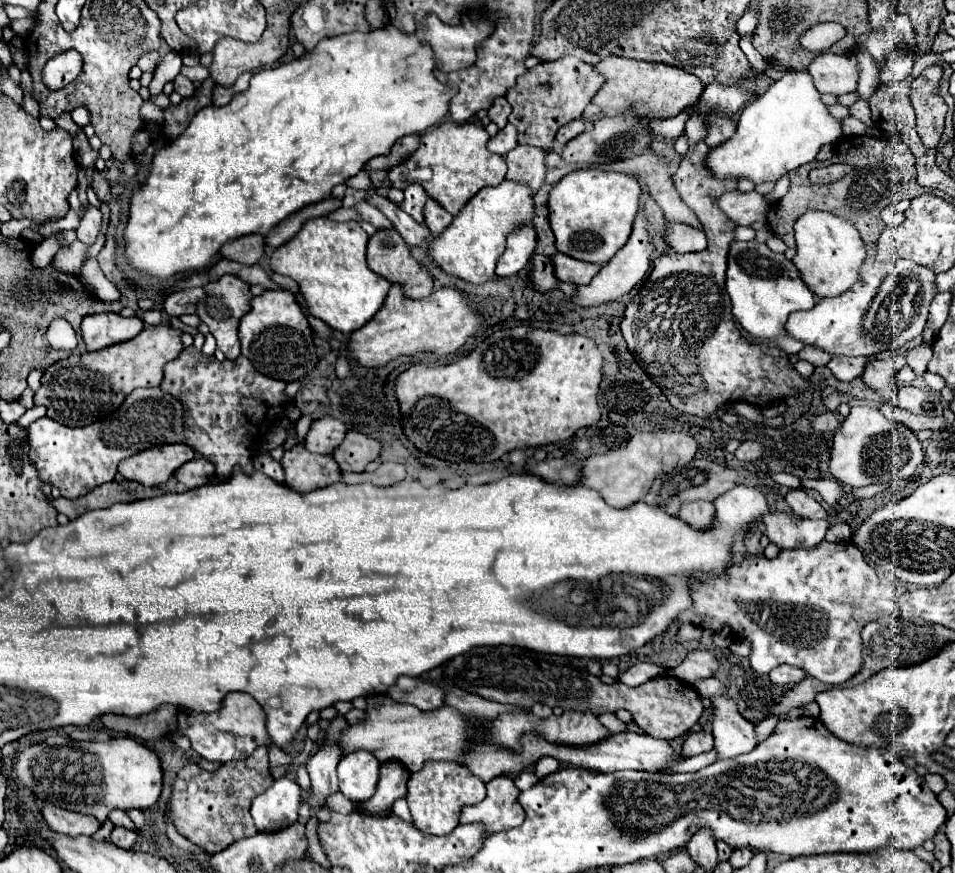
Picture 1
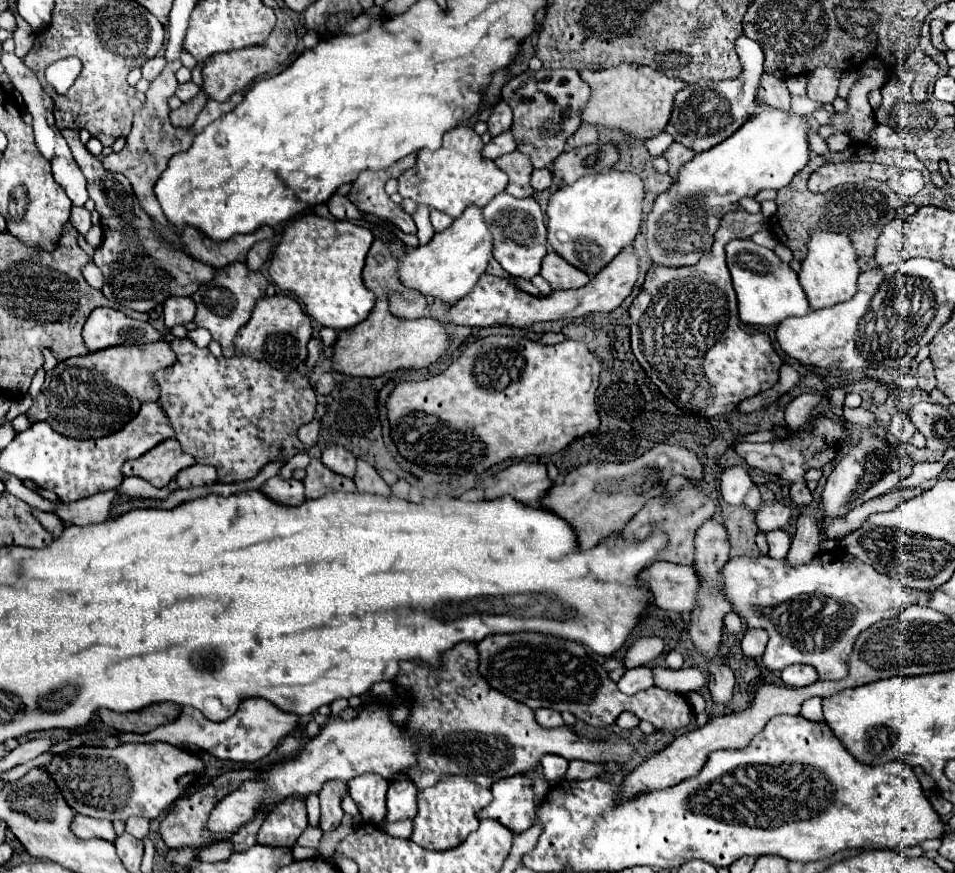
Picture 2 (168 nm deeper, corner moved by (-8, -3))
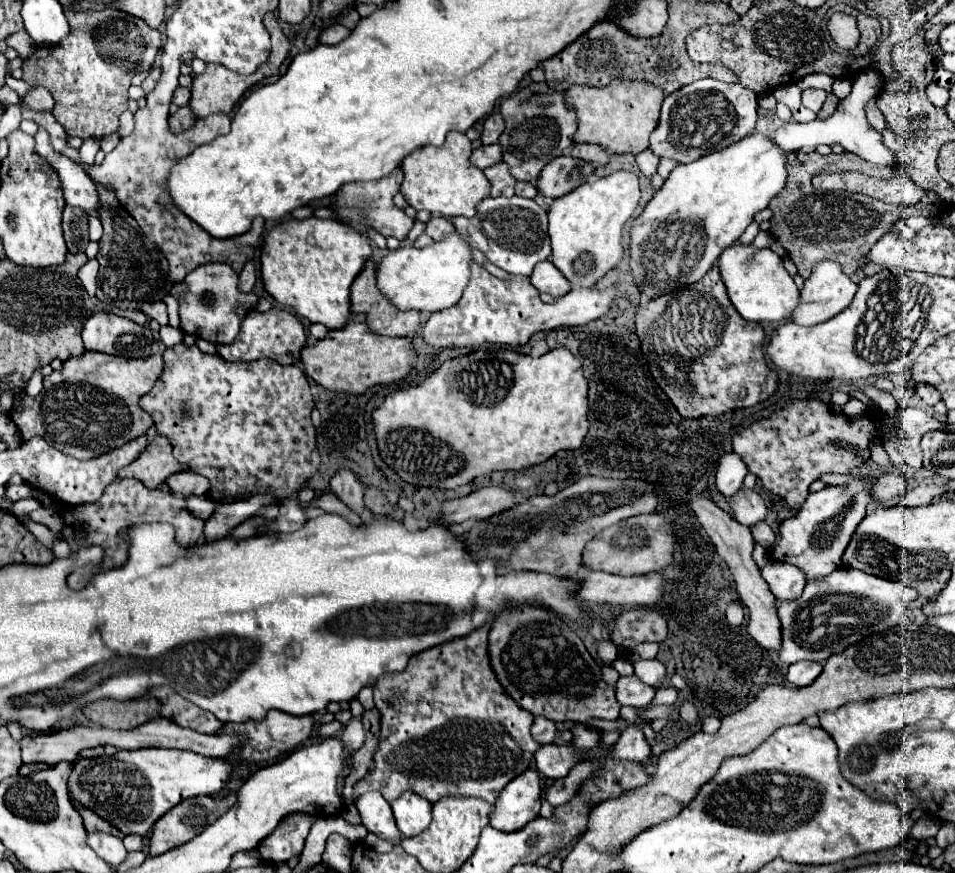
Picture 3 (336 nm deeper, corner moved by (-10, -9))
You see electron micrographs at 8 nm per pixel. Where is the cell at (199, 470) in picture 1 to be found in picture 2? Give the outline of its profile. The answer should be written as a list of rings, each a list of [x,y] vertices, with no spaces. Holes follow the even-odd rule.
[[[192,465],[182,469],[176,475],[176,485],[180,489],[188,489],[188,487],[196,487],[196,485],[212,485],[216,483],[216,469],[212,465]]]

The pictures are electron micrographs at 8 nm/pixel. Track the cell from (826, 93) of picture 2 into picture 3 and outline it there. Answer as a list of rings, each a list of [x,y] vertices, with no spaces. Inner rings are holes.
[[[808,89],[802,93],[802,105],[812,109],[814,113],[818,113],[824,105],[824,99],[826,99],[826,91],[820,91],[820,89]]]

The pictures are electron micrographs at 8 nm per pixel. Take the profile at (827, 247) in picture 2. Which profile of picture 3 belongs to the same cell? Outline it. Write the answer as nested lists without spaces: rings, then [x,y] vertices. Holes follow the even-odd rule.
[[[820,261],[814,265],[810,277],[804,281],[804,287],[800,291],[800,309],[794,311],[792,321],[796,321],[798,325],[818,325],[822,321],[828,321],[852,303],[856,291],[858,285],[840,269],[836,261]]]

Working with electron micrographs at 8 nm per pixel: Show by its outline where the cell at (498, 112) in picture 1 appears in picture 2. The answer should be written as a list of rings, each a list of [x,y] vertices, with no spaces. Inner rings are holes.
[[[498,101],[498,103],[492,107],[490,119],[488,119],[486,123],[488,123],[488,133],[490,133],[492,137],[508,131],[510,125],[512,125],[512,113],[510,113],[508,105],[506,105],[504,101]]]

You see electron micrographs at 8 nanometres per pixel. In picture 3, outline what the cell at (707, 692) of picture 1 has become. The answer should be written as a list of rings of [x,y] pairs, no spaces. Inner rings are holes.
[[[656,659],[638,661],[638,663],[634,663],[634,665],[636,665],[634,673],[636,673],[644,683],[648,683],[648,685],[652,685],[652,687],[660,687],[662,681],[666,679],[666,667],[664,667],[660,661],[656,661]]]

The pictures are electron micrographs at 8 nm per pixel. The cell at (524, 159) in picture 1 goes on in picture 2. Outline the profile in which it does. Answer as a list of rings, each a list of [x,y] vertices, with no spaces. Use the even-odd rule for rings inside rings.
[[[518,151],[502,155],[494,159],[494,163],[508,175],[506,193],[514,197],[528,197],[534,195],[534,189],[530,189],[530,159]]]

